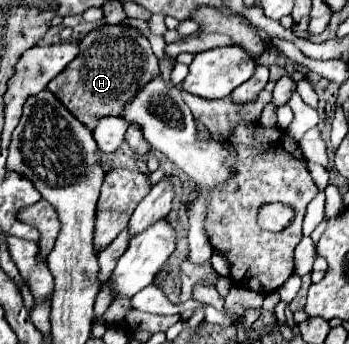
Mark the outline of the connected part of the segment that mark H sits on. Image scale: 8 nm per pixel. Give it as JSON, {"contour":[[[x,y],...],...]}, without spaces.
{"contour":[[[100,25],[84,35],[78,57],[48,83],[48,89],[56,93],[76,119],[94,129],[102,117],[122,115],[126,103],[156,77],[160,77],[158,57],[152,53],[146,35],[126,25]]]}

